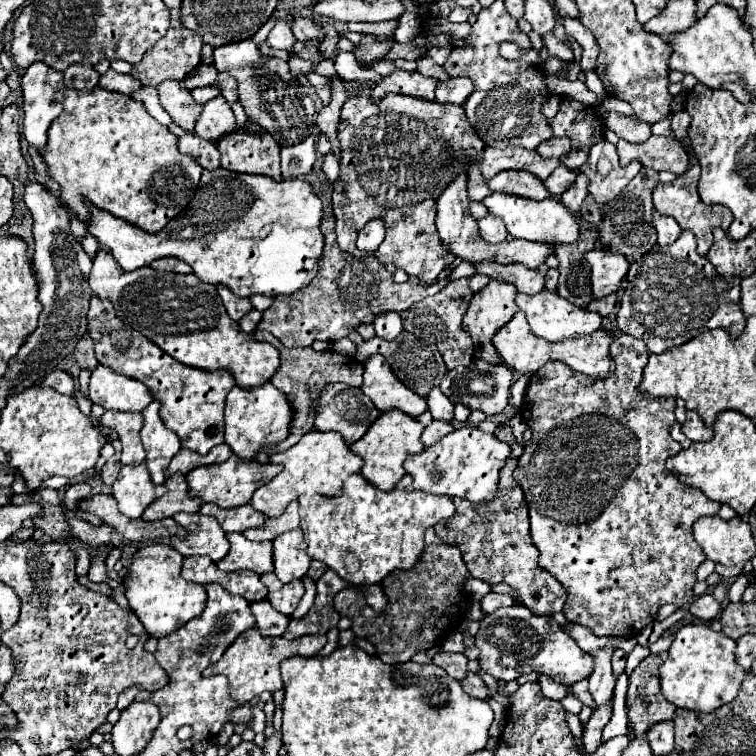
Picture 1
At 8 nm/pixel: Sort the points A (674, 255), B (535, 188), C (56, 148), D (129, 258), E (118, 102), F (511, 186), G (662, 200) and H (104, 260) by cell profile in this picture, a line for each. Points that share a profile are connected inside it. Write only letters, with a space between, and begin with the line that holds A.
A
B F
C E
D
G
H

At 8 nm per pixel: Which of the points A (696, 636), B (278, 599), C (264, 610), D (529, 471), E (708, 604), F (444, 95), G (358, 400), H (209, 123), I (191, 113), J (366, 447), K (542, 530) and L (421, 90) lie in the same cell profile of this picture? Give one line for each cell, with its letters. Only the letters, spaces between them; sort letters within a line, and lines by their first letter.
A
B
C
D K
E
F
G
H
I
J
L

